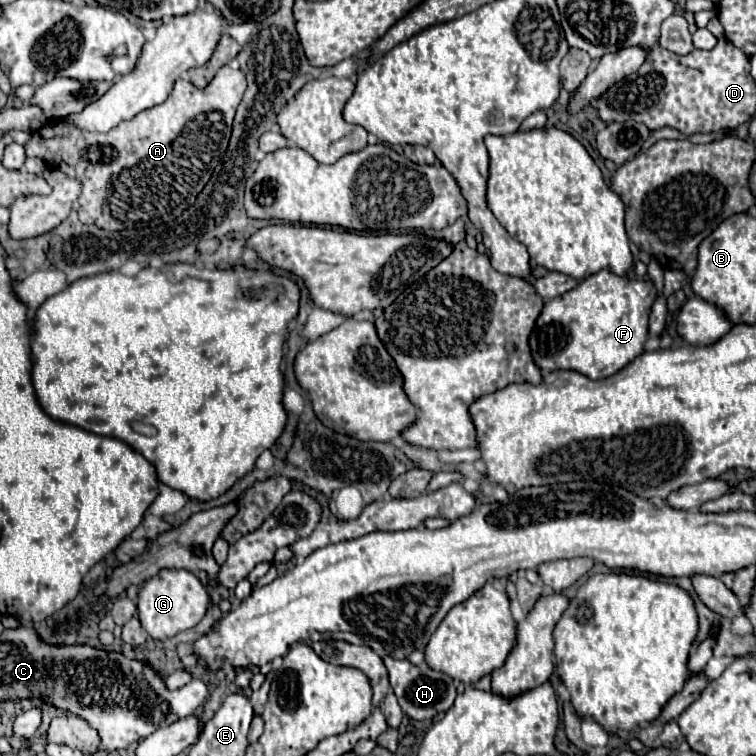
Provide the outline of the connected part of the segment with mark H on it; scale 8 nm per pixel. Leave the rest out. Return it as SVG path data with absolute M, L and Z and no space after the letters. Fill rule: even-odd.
M390 655L384 657L384 665L388 669L390 685L396 693L396 697L398 697L402 713L408 715L410 719L414 719L414 721L432 721L432 719L444 715L444 713L448 713L448 709L452 709L458 691L456 691L454 681L446 673L432 669L426 663L414 665L408 659L398 661L398 659L392 659Z

